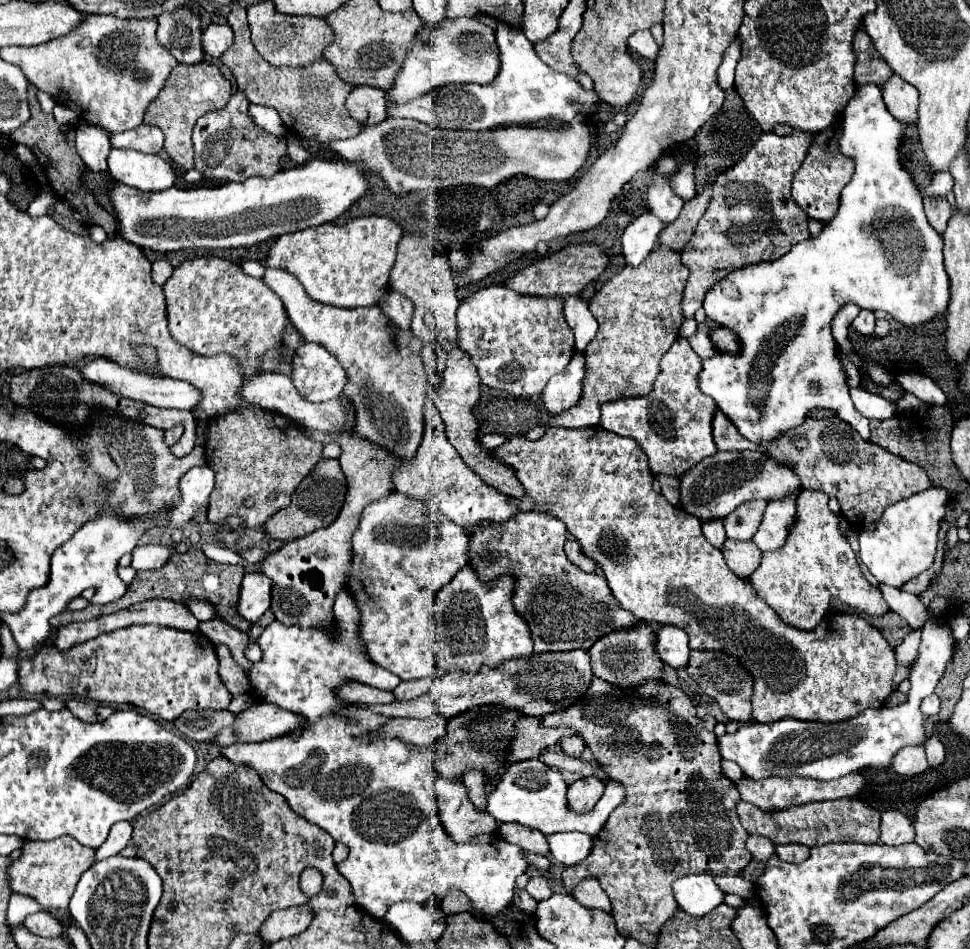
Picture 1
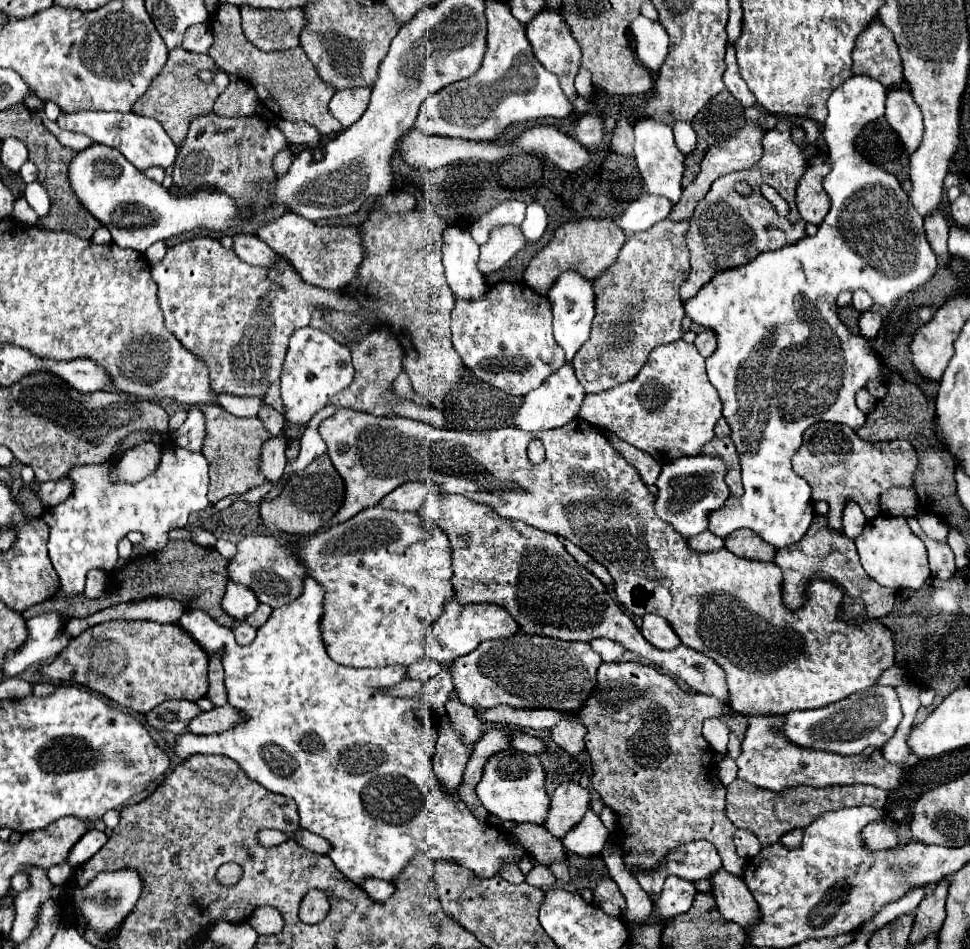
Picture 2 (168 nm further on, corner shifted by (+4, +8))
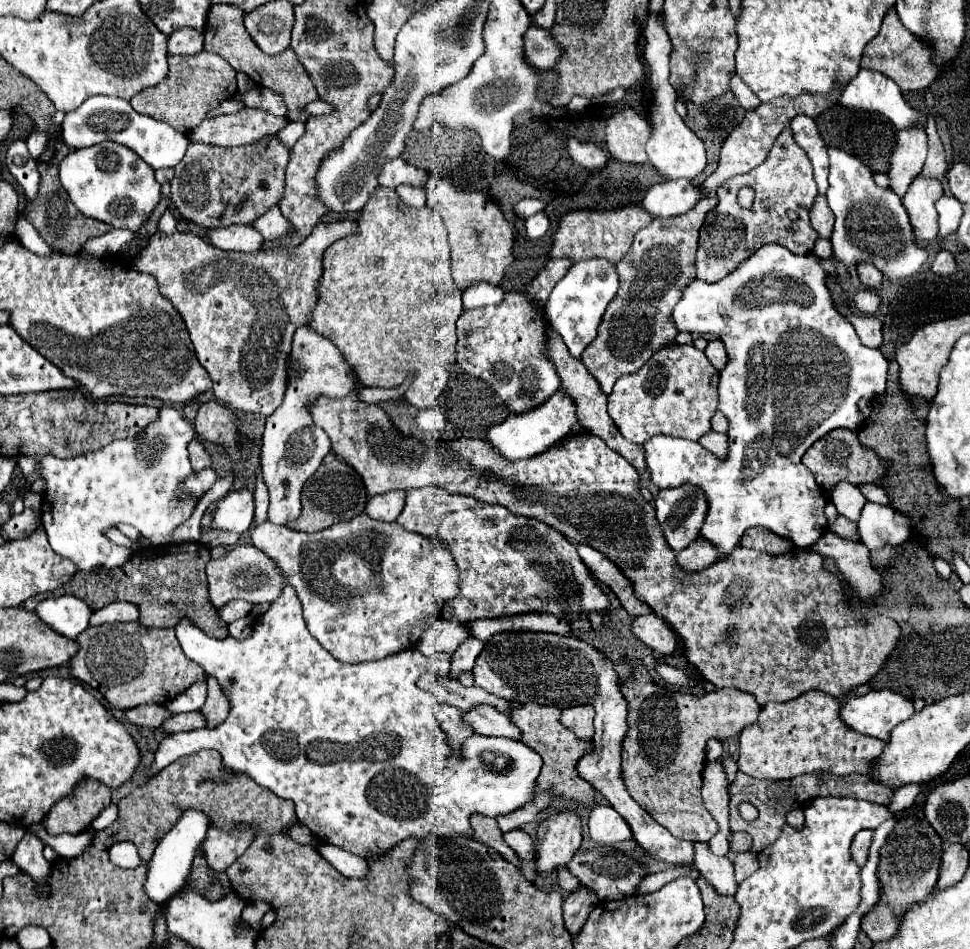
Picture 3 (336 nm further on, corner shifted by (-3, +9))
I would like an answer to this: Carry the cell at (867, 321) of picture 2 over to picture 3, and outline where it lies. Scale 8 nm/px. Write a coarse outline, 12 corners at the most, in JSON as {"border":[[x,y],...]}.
{"border":[[875,315],[849,317],[865,347],[881,347],[881,321]]}

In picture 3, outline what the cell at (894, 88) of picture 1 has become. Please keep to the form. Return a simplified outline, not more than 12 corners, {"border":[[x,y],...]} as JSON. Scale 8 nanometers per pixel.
{"border":[[923,129],[897,133],[889,189],[903,197],[927,157]]}

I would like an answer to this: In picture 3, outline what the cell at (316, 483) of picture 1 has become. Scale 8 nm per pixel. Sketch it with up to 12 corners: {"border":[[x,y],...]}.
{"border":[[333,453],[303,487],[305,533],[349,521],[369,501],[363,479]]}

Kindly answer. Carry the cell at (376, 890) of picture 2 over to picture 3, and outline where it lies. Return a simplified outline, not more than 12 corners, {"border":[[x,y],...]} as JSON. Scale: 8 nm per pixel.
{"border":[[319,843],[317,851],[345,877],[367,875],[367,861],[341,847]]}

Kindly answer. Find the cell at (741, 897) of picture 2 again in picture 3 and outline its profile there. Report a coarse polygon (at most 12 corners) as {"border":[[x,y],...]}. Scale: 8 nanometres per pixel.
{"border":[[693,843],[693,865],[721,895],[735,895],[733,863]]}

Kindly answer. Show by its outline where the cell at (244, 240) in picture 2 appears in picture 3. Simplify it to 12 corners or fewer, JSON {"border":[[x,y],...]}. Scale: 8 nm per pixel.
{"border":[[251,225],[209,229],[205,239],[225,251],[259,251]]}

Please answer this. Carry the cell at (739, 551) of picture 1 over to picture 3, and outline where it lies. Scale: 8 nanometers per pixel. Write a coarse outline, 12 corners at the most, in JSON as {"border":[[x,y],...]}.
{"border":[[765,527],[745,531],[741,545],[771,555],[793,547]]}

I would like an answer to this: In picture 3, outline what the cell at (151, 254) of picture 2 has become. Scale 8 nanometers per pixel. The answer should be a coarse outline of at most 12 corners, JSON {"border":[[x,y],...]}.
{"border":[[169,209],[159,219],[159,229],[175,233],[175,217]]}

